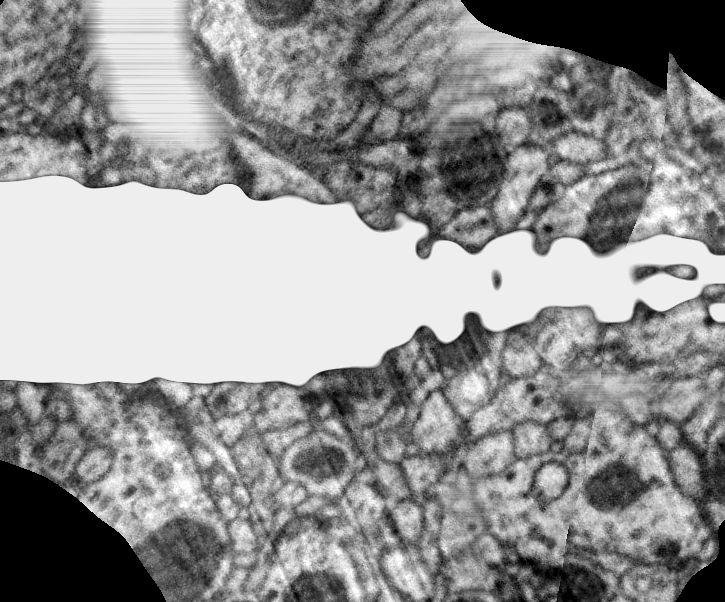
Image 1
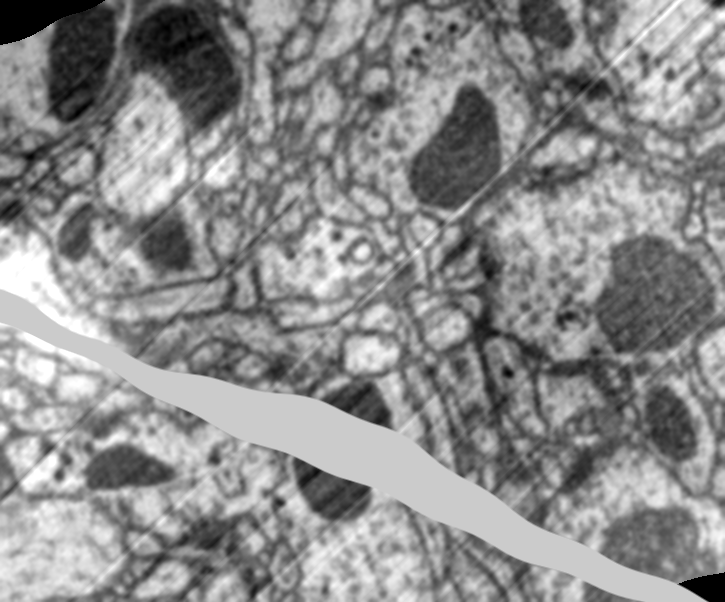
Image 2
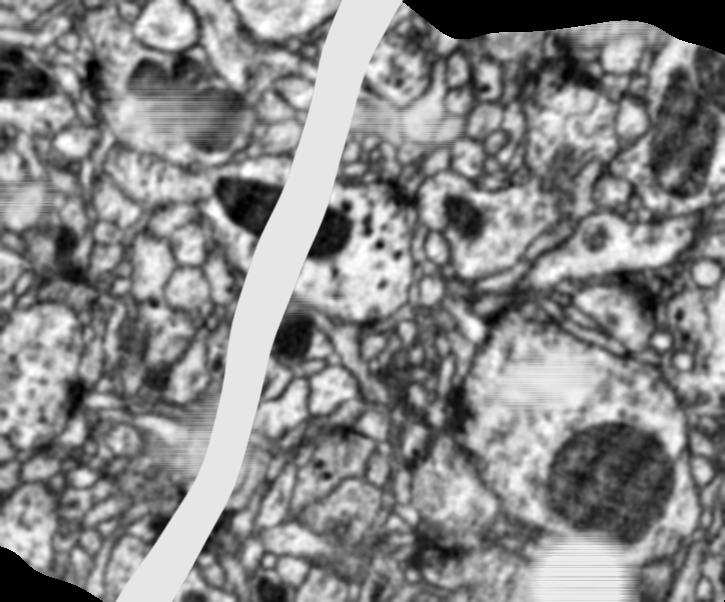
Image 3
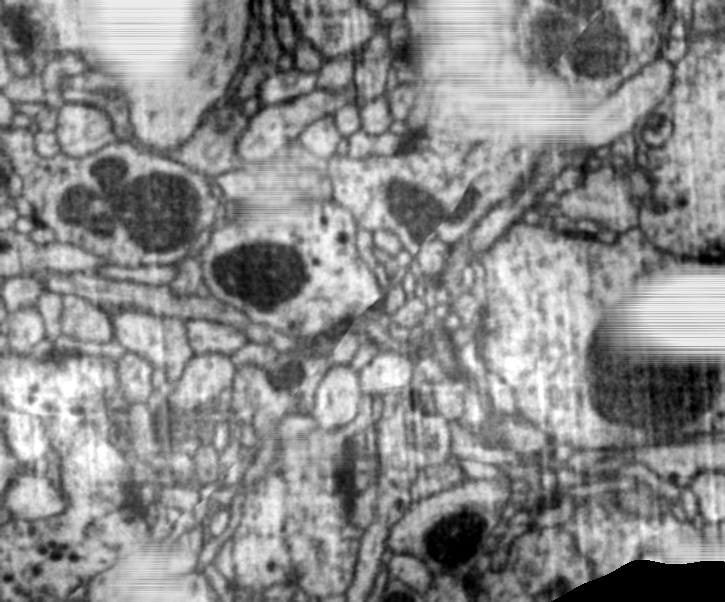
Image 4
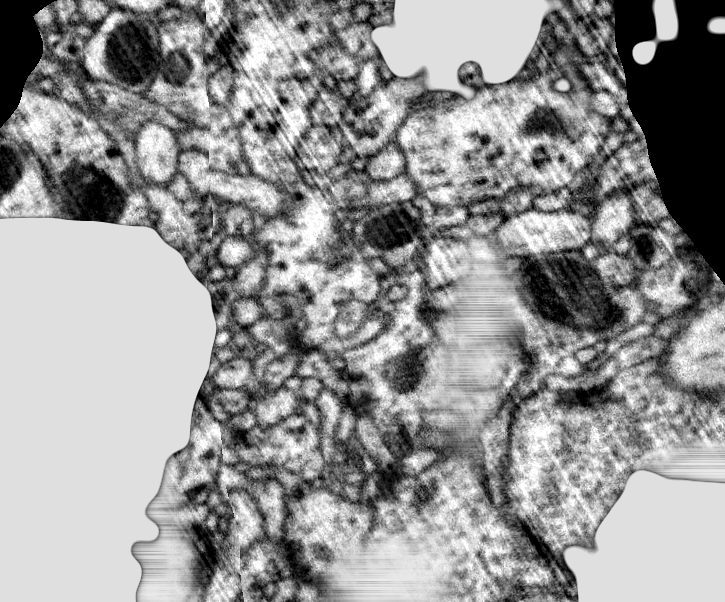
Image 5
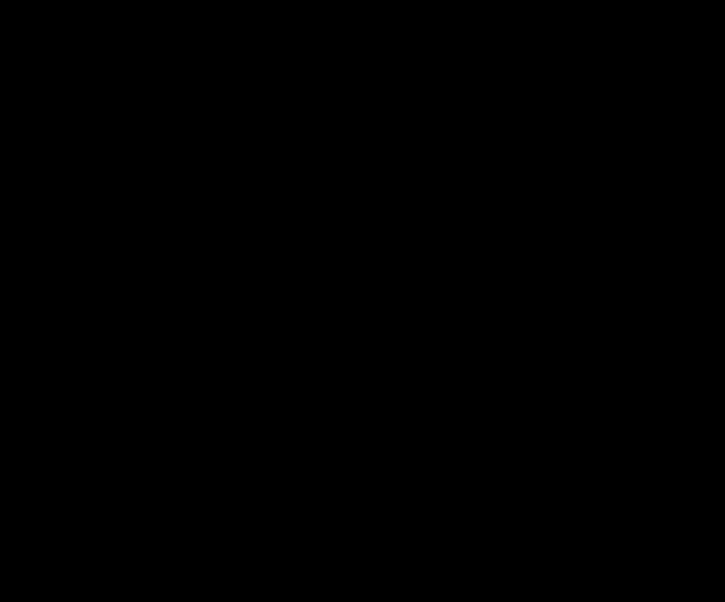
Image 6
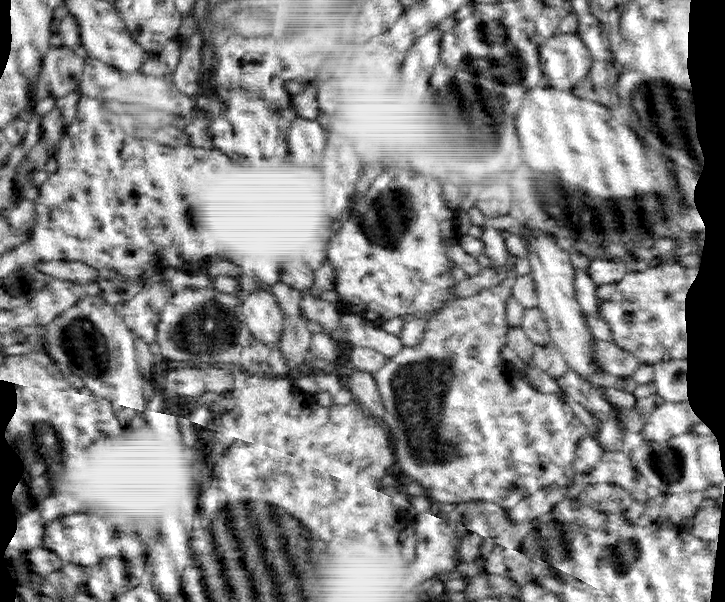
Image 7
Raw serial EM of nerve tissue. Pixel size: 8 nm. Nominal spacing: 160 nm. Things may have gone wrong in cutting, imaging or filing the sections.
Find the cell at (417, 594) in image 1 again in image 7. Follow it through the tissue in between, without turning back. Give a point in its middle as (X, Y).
(554, 278)

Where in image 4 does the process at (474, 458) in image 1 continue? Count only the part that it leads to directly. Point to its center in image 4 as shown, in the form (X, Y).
(204, 337)

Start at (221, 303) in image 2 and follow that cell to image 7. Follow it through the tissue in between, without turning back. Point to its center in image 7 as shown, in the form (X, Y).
(414, 74)

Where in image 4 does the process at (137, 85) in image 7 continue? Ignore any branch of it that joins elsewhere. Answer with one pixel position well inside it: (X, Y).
(184, 557)

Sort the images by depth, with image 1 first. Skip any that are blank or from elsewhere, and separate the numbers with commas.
1, 5, 3, 4, 7, 2

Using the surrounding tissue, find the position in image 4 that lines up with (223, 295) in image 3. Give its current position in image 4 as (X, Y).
(244, 363)

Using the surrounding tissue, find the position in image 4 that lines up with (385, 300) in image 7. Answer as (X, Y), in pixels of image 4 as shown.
(350, 275)

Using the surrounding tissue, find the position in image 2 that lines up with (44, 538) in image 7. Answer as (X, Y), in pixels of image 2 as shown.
(711, 508)

